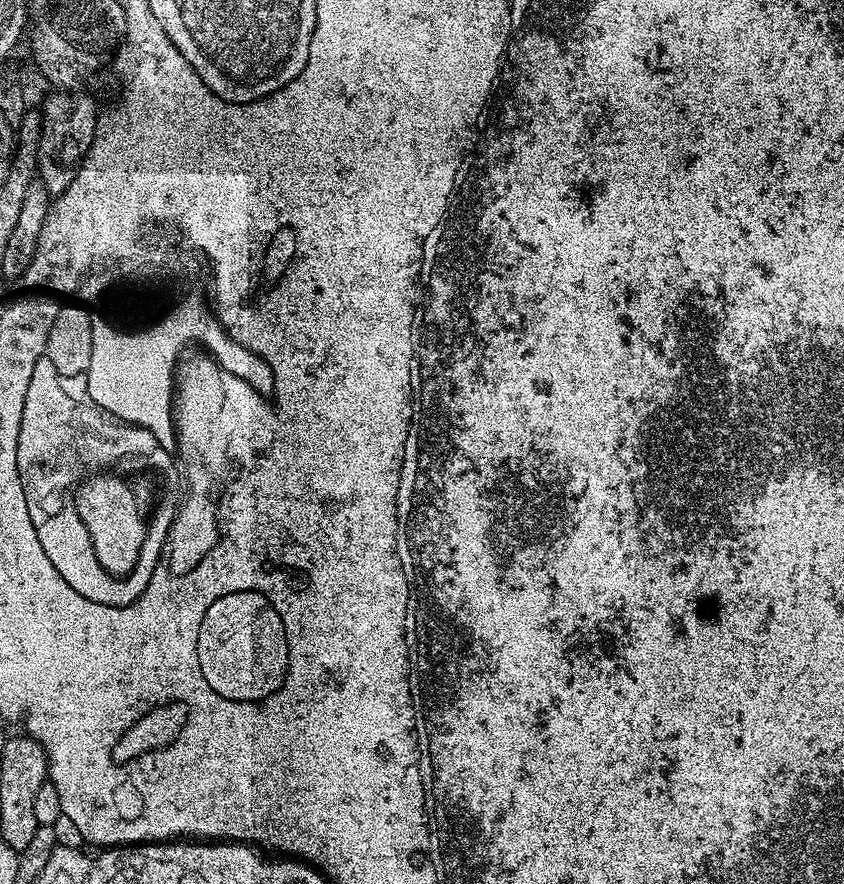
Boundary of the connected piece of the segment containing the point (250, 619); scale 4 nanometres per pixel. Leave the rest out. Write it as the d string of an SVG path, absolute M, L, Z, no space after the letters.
M234 588L229 592L220 592L216 600L206 602L206 607L197 614L191 632L196 640L194 662L198 682L207 685L210 693L218 700L253 710L262 707L267 699L273 699L278 694L288 669L286 626L283 625L280 609L276 608L268 591Z

